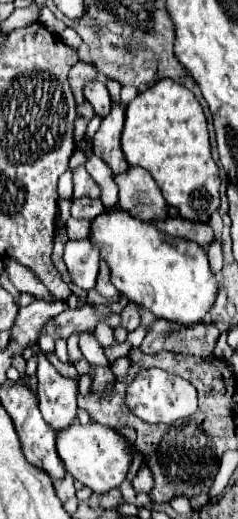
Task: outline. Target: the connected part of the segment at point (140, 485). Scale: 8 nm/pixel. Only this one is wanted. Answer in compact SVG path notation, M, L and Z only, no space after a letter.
M141 466L131 484L133 484L133 488L135 488L137 492L149 494L149 492L153 490L153 474L151 474L151 470L149 470L147 466Z

